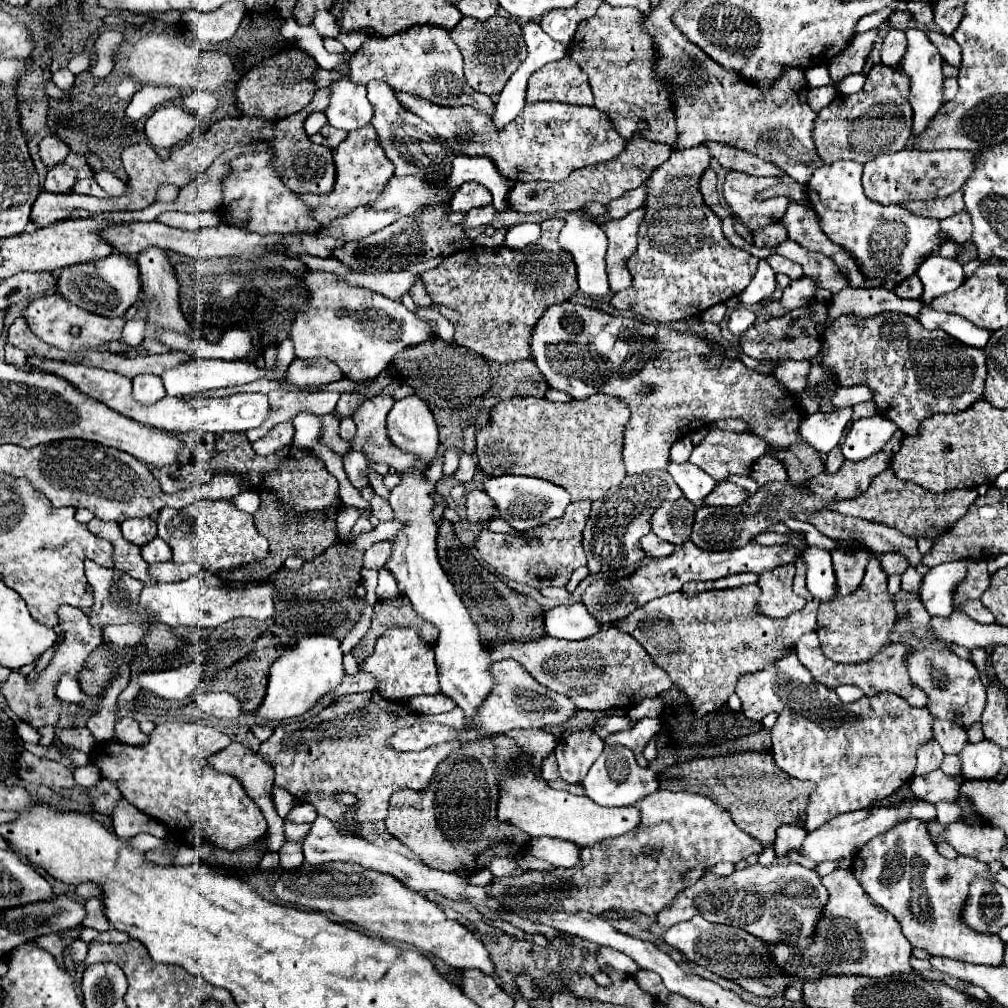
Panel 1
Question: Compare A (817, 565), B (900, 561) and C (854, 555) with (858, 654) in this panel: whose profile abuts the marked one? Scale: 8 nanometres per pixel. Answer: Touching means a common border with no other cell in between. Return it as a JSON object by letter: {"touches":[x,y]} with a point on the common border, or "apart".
{"A":{"touches":[829,599]},"B":{"touches":[881,567]},"C":{"touches":[860,582]}}

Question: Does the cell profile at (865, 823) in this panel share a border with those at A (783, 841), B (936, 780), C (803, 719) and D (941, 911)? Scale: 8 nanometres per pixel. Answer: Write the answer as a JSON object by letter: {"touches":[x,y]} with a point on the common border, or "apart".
{"A":{"touches":[802,842]},"B":{"touches":[925,801]},"C":{"touches":[844,813]},"D":{"touches":[887,829]}}

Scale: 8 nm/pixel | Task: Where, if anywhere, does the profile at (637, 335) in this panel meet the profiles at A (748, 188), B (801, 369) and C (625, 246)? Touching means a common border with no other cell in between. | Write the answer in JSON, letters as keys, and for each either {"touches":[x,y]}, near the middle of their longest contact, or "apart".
{"A":"apart","B":{"touches":[783,385]},"C":"apart"}

